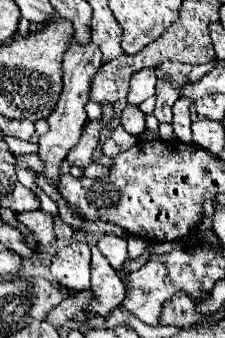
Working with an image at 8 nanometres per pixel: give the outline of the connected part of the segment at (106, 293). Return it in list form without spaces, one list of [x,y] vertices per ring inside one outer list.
[[[89,242],[91,248],[91,292],[93,298],[91,302],[85,306],[85,310],[89,314],[97,314],[107,318],[113,308],[117,308],[121,304],[121,300],[125,298],[125,286],[119,278],[119,274],[109,266],[109,262],[105,260],[105,256],[99,252],[95,242]]]

